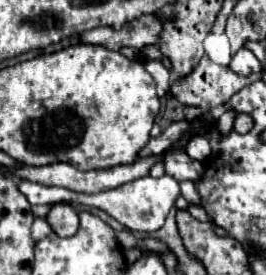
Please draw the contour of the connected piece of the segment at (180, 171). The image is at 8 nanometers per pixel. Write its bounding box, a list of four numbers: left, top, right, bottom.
[163,147,203,181]

